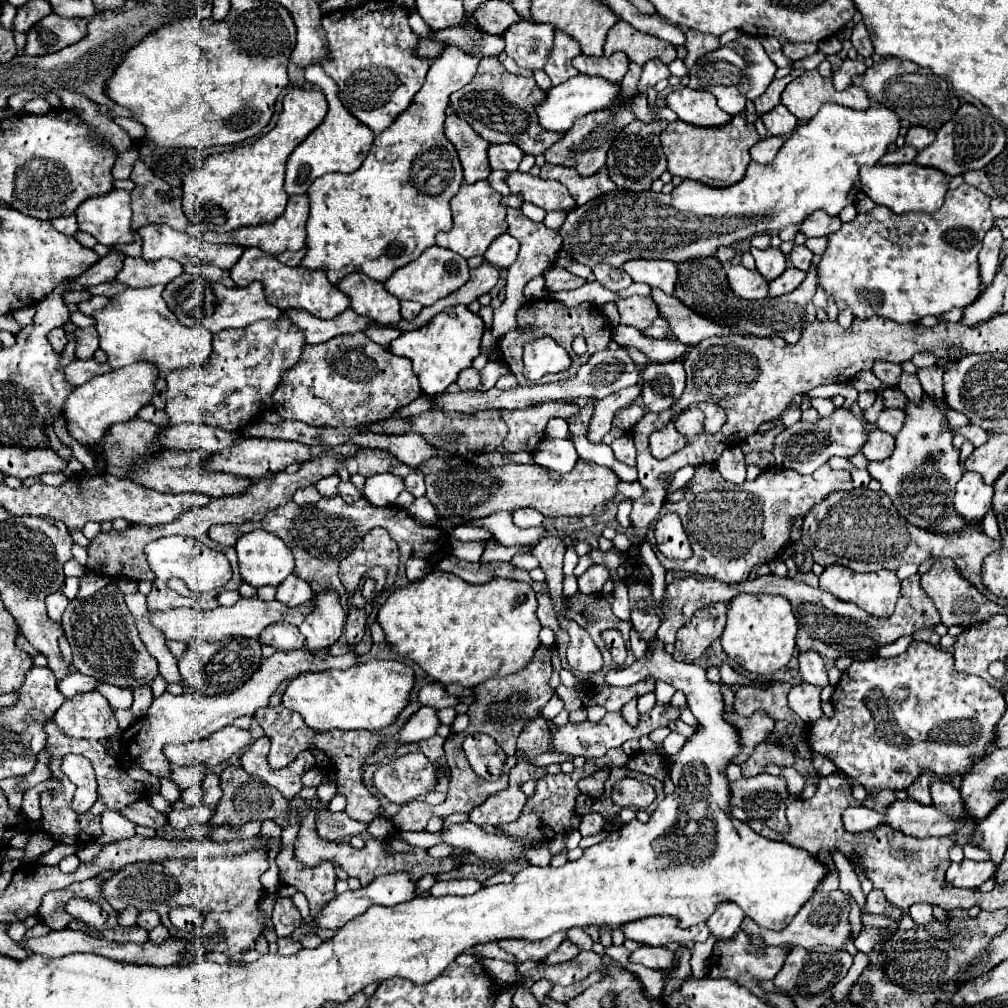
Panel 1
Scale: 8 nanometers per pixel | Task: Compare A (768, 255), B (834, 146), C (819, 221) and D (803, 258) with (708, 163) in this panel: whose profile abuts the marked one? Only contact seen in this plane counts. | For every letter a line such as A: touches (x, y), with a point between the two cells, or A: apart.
A: apart
B: touches (718, 187)
C: apart
D: apart

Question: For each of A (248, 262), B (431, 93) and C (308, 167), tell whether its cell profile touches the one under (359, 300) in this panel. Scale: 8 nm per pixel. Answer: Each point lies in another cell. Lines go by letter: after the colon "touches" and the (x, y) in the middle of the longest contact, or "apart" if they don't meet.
A: touches (345, 294)
B: touches (362, 273)
C: apart

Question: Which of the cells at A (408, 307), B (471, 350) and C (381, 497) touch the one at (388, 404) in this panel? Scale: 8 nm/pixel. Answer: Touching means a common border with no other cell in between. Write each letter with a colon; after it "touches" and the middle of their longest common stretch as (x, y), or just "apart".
A: apart
B: touches (411, 367)
C: apart

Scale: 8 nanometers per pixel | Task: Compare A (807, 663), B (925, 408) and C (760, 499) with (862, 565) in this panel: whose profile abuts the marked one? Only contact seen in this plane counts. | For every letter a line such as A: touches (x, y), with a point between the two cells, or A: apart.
A: apart
B: touches (917, 525)
C: touches (825, 497)

